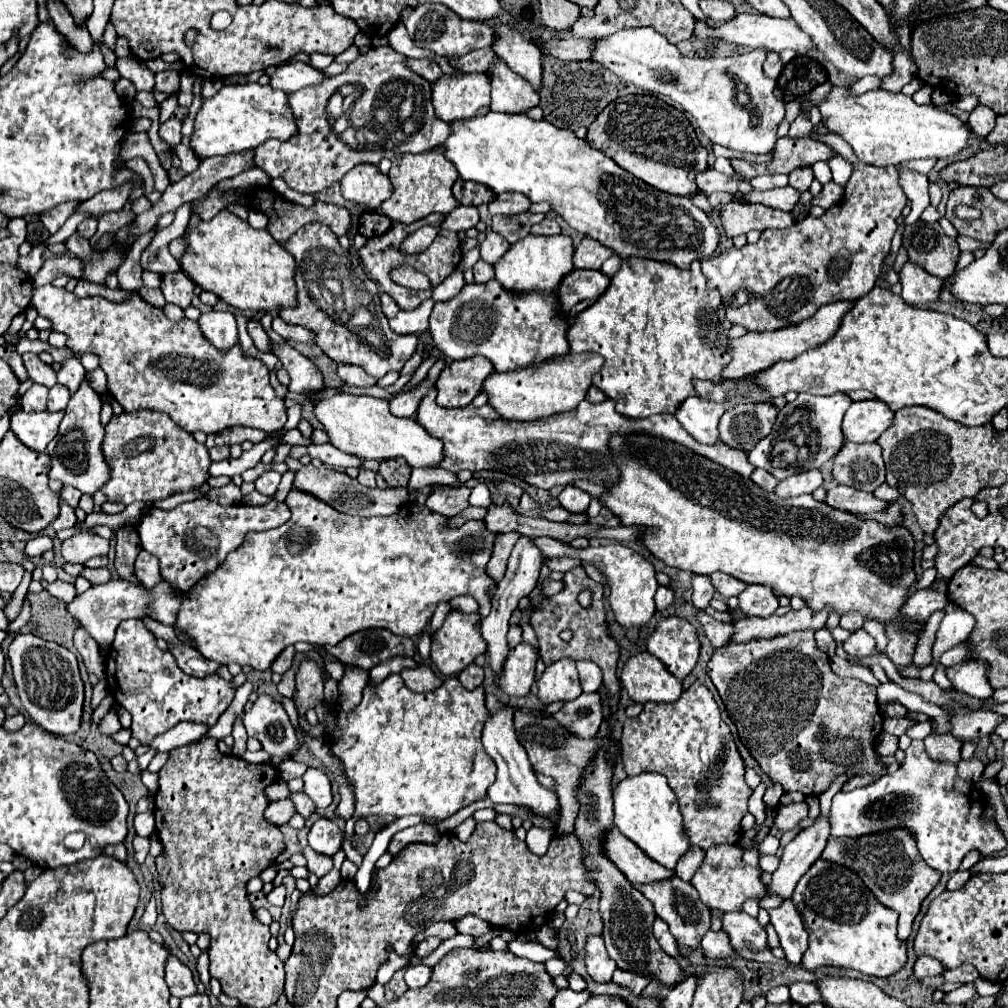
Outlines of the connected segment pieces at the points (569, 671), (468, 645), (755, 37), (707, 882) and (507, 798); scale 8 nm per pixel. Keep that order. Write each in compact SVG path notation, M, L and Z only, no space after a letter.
M561 658L555 664L547 666L543 676L535 682L537 696L543 704L551 702L569 702L581 696L579 674L573 658Z
M451 610L443 626L431 636L431 662L443 676L459 674L475 656L485 654L483 638L479 636L481 616Z
M739 14L731 22L723 24L721 28L709 28L703 22L697 22L695 24L695 38L703 38L703 40L711 40L711 42L733 42L739 46L765 48L765 50L773 50L773 52L783 52L783 50L791 48L797 54L807 54L809 50L815 50L811 36L805 34L793 18L781 20L781 18L769 18L763 14Z
M723 844L723 846L709 848L691 884L697 888L705 906L721 912L741 910L747 898L761 900L767 894L767 886L761 882L761 870L743 862L743 848L739 844Z
M509 706L493 712L485 726L483 726L483 746L487 750L487 754L493 758L493 762L497 764L497 778L491 784L491 788L487 788L487 796L491 792L491 800L499 802L499 804L523 804L531 810L535 810L541 816L549 816L555 814L559 810L559 800L555 796L553 790L543 788L535 774L533 774L533 766L527 760L525 748L519 744L517 734L515 734L515 726L513 726L513 710Z

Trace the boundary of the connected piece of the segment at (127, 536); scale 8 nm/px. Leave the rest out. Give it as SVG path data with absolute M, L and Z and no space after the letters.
M123 526L123 528L117 532L115 550L117 550L117 556L115 556L117 574L119 574L121 578L131 580L133 584L137 584L137 582L135 582L135 576L131 576L131 568L133 568L135 556L137 556L139 550L141 550L141 544L139 544L137 532L135 532L131 526Z

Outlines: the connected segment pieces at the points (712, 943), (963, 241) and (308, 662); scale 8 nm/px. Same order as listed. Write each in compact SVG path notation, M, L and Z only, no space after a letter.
M721 930L721 932L707 932L701 940L703 950L705 950L705 960L703 966L711 966L715 962L723 962L727 956L731 956L731 944L729 944L729 936Z
M958 235L956 240L958 242L958 246L961 252L963 251L973 252L976 249L983 249L987 246L986 244L984 245L982 242L979 242L975 239L965 237L965 236L960 236L960 235Z
M305 658L297 668L297 694L295 704L305 714L307 708L323 702L323 674L313 658Z

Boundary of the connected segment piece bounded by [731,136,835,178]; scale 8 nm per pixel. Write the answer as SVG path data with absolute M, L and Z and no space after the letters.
M811 136L805 138L781 138L775 144L775 156L769 164L753 164L745 160L731 160L737 174L743 178L755 178L759 174L791 174L797 168L813 166L815 162L835 156L835 150Z

